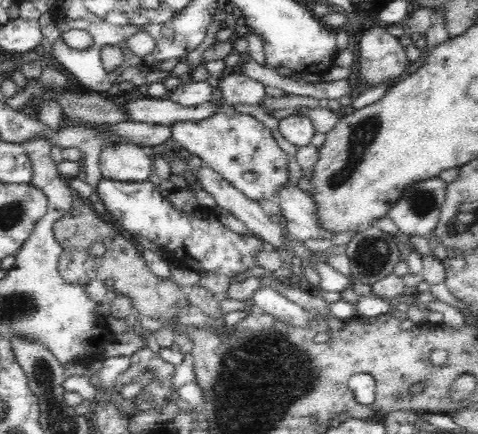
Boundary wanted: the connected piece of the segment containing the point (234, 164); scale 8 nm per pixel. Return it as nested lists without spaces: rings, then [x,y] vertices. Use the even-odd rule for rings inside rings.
[[[236,110],[222,111],[222,115],[214,114],[206,121],[174,122],[169,125],[169,128],[172,139],[178,145],[182,145],[183,154],[194,153],[194,155],[200,155],[204,164],[208,163],[208,167],[224,177],[231,186],[242,191],[242,194],[246,195],[246,198],[252,202],[258,202],[261,199],[275,201],[289,181],[286,153],[274,141],[270,129],[249,114],[242,114],[236,112]]]

